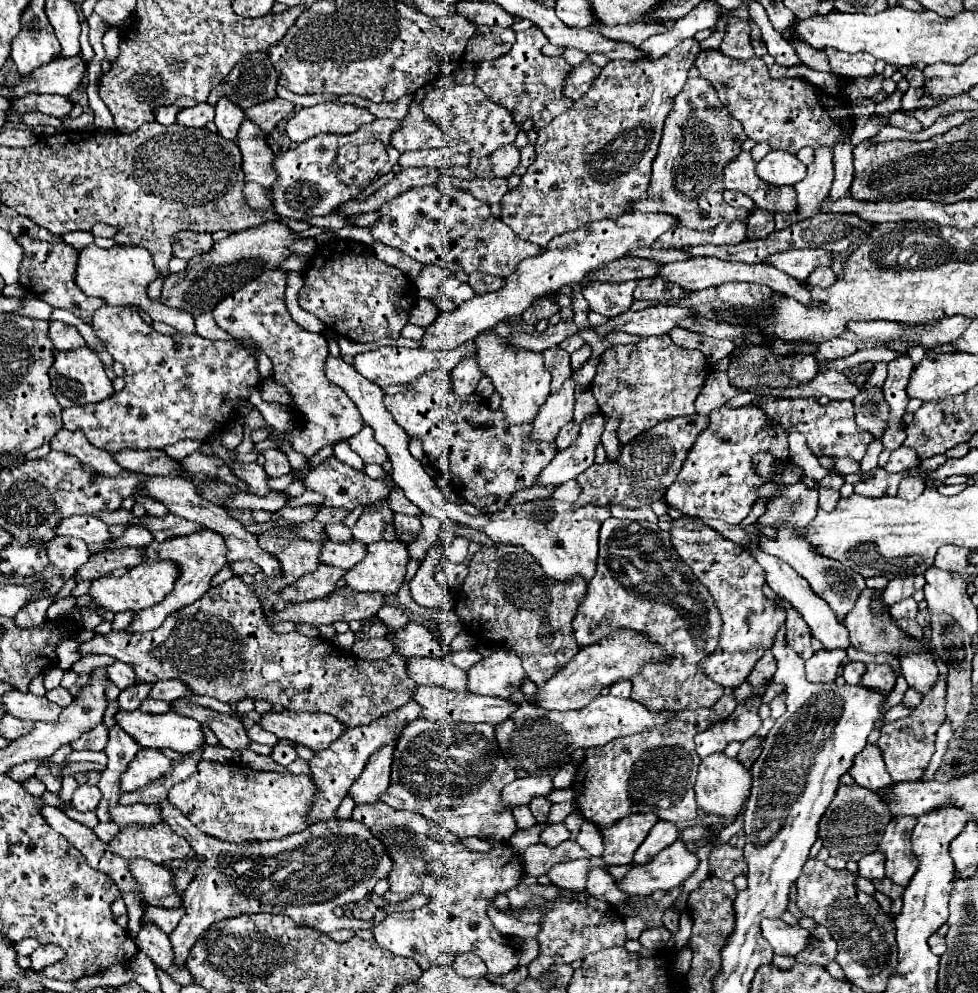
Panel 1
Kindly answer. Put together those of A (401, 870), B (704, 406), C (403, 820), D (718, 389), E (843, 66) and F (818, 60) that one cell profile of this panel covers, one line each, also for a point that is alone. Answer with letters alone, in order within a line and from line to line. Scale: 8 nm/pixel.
A C
B D
E
F

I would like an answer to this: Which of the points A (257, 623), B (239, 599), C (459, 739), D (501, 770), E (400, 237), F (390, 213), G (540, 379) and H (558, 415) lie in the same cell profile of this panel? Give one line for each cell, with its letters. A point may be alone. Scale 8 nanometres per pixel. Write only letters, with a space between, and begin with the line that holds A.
A B
C D
E F
G
H

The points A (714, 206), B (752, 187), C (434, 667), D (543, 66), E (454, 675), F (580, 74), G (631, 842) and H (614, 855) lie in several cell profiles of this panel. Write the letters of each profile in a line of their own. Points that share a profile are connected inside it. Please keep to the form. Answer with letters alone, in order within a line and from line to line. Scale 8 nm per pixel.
A
B
C E
D
F
G H

